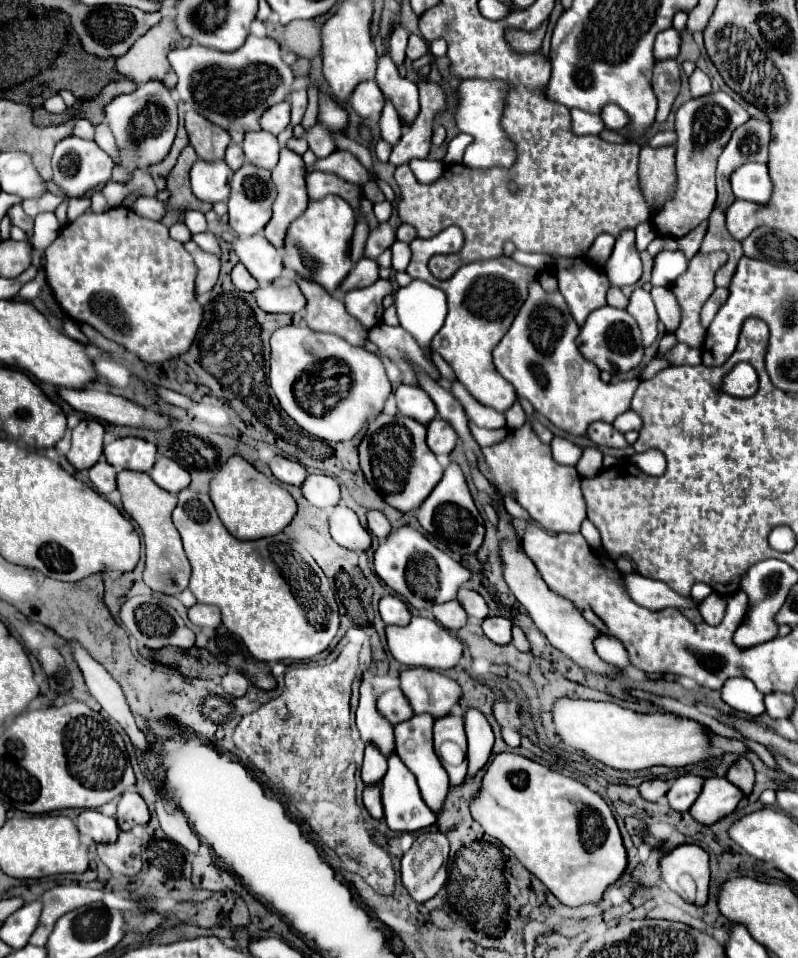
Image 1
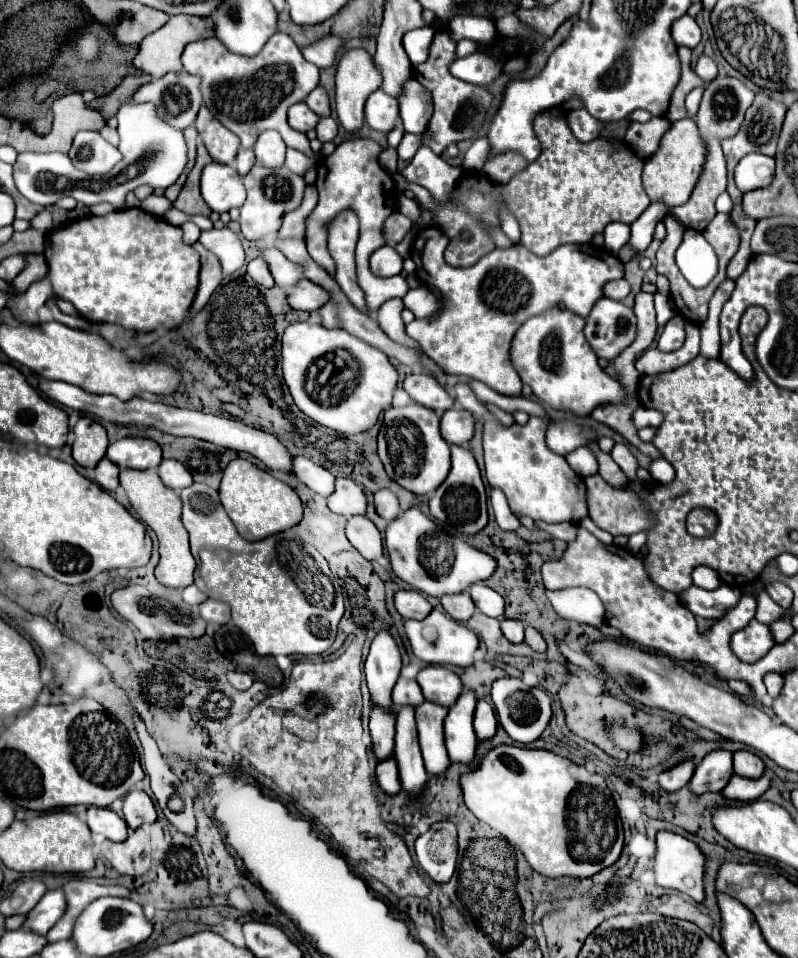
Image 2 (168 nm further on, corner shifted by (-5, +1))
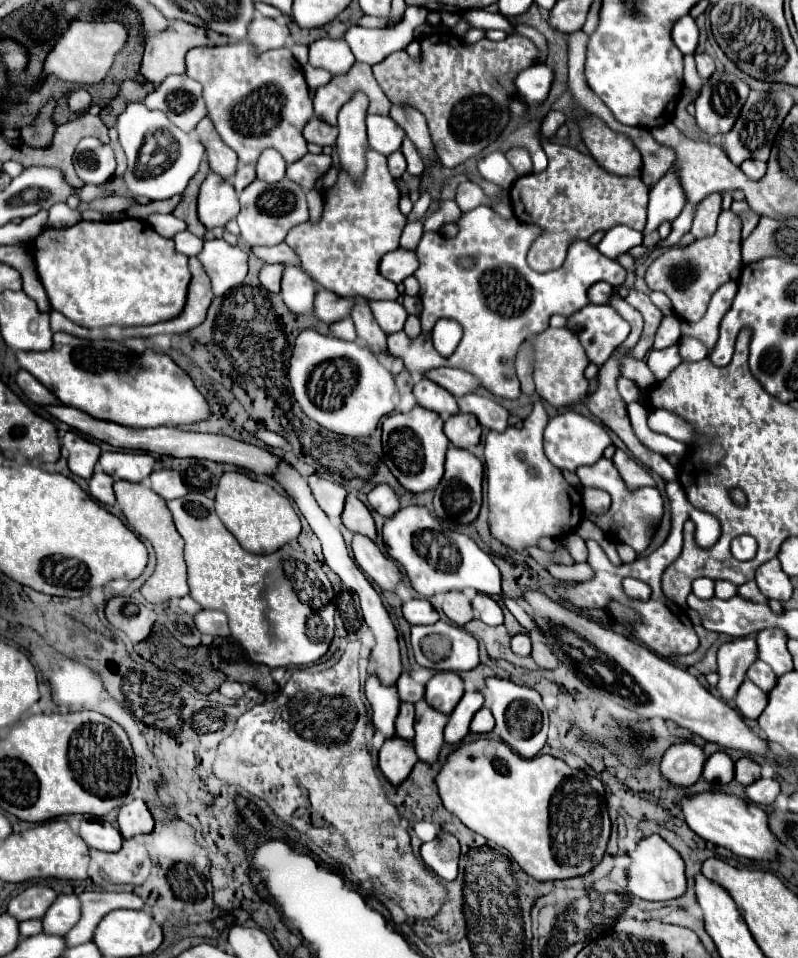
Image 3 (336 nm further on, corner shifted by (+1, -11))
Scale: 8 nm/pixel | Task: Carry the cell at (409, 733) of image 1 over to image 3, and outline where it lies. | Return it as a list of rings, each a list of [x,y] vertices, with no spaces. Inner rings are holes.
[[[425,699],[415,705],[415,753],[419,761],[433,765],[439,757],[443,745],[443,727],[447,725],[447,715],[429,707]]]

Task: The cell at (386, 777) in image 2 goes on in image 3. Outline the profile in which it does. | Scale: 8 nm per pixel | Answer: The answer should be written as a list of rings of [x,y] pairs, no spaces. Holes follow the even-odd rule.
[[[399,737],[387,739],[379,751],[379,769],[393,787],[409,777],[415,763],[417,755],[413,743]]]

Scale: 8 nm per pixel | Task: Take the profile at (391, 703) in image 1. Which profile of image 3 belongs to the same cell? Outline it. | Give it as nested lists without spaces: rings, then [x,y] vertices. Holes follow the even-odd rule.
[[[407,673],[399,677],[397,689],[399,689],[399,701],[403,703],[417,703],[425,695],[425,687],[421,683],[415,683]]]

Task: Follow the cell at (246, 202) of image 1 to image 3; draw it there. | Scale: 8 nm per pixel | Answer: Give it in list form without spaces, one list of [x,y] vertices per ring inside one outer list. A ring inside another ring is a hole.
[[[283,177],[279,183],[265,183],[255,179],[251,185],[247,185],[247,189],[239,193],[239,201],[241,201],[241,211],[237,219],[239,219],[241,239],[249,247],[277,245],[285,239],[291,227],[309,219],[305,189],[301,185],[295,185],[295,181],[289,181],[289,177]]]

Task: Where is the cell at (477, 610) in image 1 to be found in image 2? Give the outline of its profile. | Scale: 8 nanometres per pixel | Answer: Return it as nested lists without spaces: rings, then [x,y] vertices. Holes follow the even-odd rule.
[[[473,583],[473,585],[469,587],[469,595],[473,597],[477,609],[483,611],[485,615],[489,615],[489,617],[501,617],[501,615],[503,615],[503,611],[505,611],[505,601],[503,601],[503,597],[501,597],[497,591],[493,591],[491,587],[487,587],[487,585],[483,585],[483,583]]]

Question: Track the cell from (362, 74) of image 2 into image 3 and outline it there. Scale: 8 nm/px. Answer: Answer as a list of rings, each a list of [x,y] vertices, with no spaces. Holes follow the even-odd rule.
[[[355,93],[341,109],[337,117],[337,153],[341,159],[341,169],[347,169],[349,175],[361,177],[365,171],[365,151],[367,151],[367,133],[365,133],[365,115],[367,115],[367,97]]]

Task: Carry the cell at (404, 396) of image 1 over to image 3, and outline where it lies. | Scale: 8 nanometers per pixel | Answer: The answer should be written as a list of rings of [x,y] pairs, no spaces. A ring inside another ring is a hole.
[[[421,379],[413,387],[413,395],[415,395],[419,407],[431,409],[431,411],[435,411],[439,415],[445,413],[445,417],[449,417],[449,415],[455,415],[459,411],[455,397],[449,391],[445,391],[443,387],[429,381],[429,379]]]

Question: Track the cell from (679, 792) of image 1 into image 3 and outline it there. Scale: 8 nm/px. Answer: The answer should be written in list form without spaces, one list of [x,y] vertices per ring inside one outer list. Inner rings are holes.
[[[717,751],[705,761],[701,777],[707,783],[713,783],[719,779],[719,785],[727,785],[733,781],[733,761],[723,751]]]

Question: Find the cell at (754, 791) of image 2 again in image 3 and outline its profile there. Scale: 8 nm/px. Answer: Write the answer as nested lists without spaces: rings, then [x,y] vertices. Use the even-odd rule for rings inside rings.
[[[759,779],[745,787],[745,797],[757,805],[771,805],[779,795],[779,783],[775,779]]]

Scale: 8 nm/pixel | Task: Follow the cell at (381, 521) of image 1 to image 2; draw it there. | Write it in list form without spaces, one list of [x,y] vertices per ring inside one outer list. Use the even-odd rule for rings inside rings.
[[[381,489],[375,493],[375,509],[381,517],[385,517],[387,521],[393,521],[393,517],[399,515],[399,499],[393,491],[389,489]]]

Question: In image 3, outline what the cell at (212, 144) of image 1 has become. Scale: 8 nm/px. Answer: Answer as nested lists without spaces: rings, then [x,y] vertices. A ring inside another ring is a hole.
[[[209,117],[201,119],[197,129],[195,129],[199,141],[205,147],[207,159],[209,159],[209,167],[211,171],[215,171],[217,175],[221,175],[223,179],[231,179],[235,175],[235,167],[237,167],[237,155],[231,147],[227,147],[223,143],[223,139],[219,137],[219,133],[215,131],[213,123]]]

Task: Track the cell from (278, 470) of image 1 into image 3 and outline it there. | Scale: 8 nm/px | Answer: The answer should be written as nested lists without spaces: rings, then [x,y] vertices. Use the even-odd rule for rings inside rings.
[[[309,475],[309,477],[307,477],[307,483],[309,483],[309,487],[311,487],[311,491],[313,491],[313,497],[315,497],[315,501],[319,503],[319,507],[327,513],[327,517],[329,517],[335,525],[339,525],[339,529],[341,529],[347,545],[349,545],[353,533],[347,531],[347,529],[341,525],[341,511],[343,511],[343,501],[345,501],[345,495],[347,495],[345,487],[341,487],[341,485],[337,485],[337,483],[331,483],[331,481],[327,481],[327,479],[323,479],[323,477],[317,477],[317,475]]]

